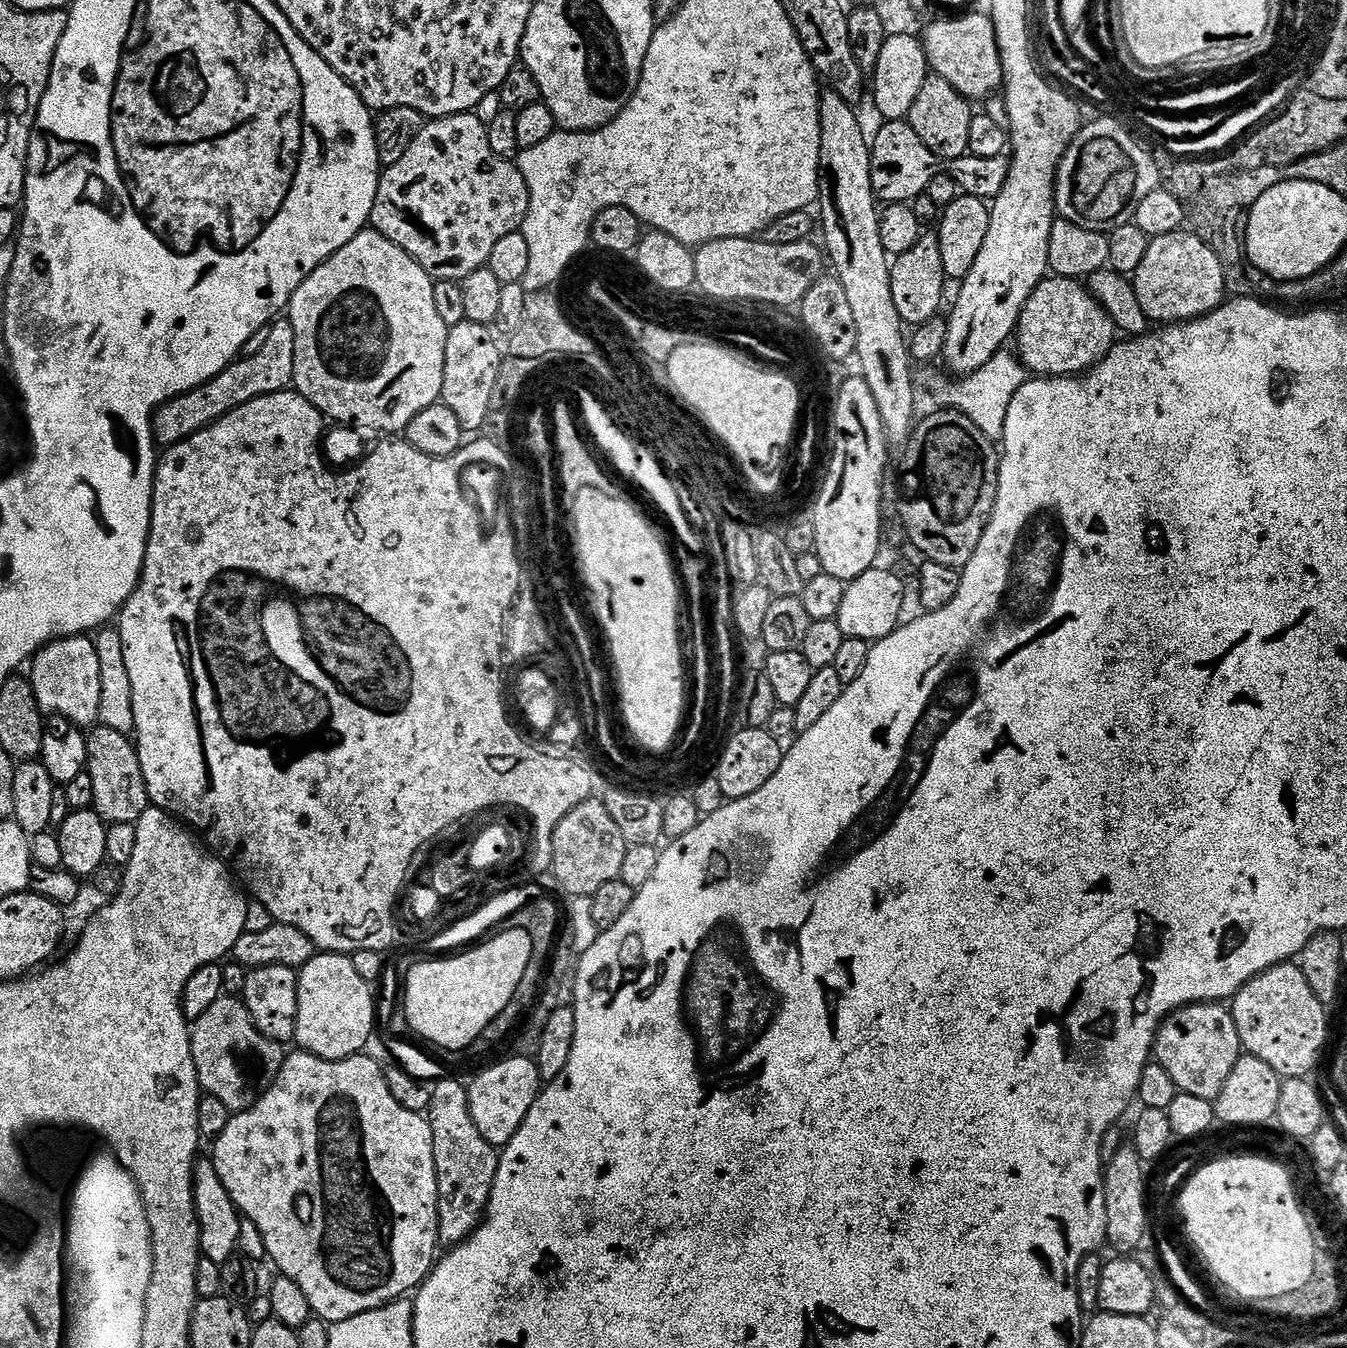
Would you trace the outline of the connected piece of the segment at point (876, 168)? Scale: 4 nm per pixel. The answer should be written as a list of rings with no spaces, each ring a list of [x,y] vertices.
[[[900,120],[900,121],[894,121],[892,123],[881,123],[881,128],[877,130],[876,137],[873,135],[870,140],[870,151],[868,154],[868,163],[866,167],[868,168],[870,172],[870,186],[873,187],[874,194],[876,195],[877,201],[883,202],[885,205],[888,206],[908,206],[911,205],[911,200],[916,200],[921,195],[922,197],[927,193],[928,188],[932,184],[932,179],[934,177],[934,171],[932,171],[932,167],[935,166],[936,160],[934,157],[933,149],[927,148],[926,145],[922,142],[922,138],[918,138],[918,134],[914,134],[914,130],[910,127],[907,122]]]

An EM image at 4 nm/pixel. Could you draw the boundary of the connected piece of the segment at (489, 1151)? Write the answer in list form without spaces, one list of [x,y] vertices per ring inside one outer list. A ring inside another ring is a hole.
[[[446,1078],[437,1079],[426,1116],[434,1134],[434,1158],[437,1162],[436,1173],[440,1187],[440,1235],[447,1239],[449,1236],[452,1242],[459,1242],[480,1223],[482,1213],[488,1207],[488,1189],[498,1170],[499,1153],[478,1134],[478,1126],[474,1126],[474,1118],[470,1118],[468,1089],[463,1083]]]

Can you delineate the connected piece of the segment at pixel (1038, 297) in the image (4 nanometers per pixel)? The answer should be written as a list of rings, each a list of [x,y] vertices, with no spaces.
[[[1072,278],[1051,279],[1038,285],[1036,293],[1031,293],[1026,318],[1019,321],[1019,355],[1025,369],[1032,371],[1033,368],[1036,371],[1033,373],[1060,378],[1065,374],[1079,373],[1076,372],[1079,368],[1087,369],[1088,351],[1096,352],[1103,344],[1111,345],[1114,325],[1110,314],[1104,311],[1104,305],[1087,287],[1079,288],[1076,285],[1079,283]]]

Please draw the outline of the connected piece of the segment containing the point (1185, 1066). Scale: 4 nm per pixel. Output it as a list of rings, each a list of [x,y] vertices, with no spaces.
[[[1189,1002],[1183,1008],[1163,1017],[1154,1041],[1154,1060],[1170,1074],[1177,1089],[1186,1094],[1194,1094],[1194,1098],[1217,1101],[1226,1086],[1226,1078],[1234,1070],[1234,1066],[1242,1055],[1242,1045],[1238,1026],[1234,1022],[1231,1011],[1220,1002]]]

